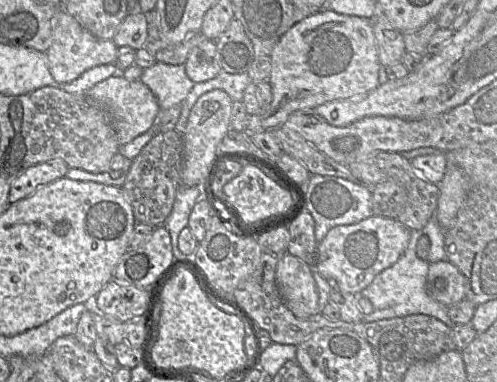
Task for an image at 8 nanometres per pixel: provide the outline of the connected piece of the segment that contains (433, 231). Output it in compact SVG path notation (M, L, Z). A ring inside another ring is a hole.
M435 215L421 230L411 230L409 244L399 259L376 275L373 281L360 292L359 296L367 298L375 308L371 314L364 316L364 322L424 314L440 320L450 328L454 326L448 315L448 307L433 299L426 291L429 266L446 260L444 232ZM421 236L426 236L430 240L430 249L426 259L417 256L417 242Z

